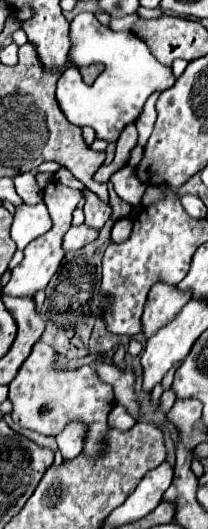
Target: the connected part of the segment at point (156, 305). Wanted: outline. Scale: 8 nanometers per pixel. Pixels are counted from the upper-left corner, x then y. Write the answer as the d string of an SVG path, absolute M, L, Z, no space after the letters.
M158 282L150 288L144 314L142 314L142 334L144 338L154 336L160 328L164 328L168 322L172 322L178 312L184 308L184 304L190 300L190 296L184 296L176 286Z

